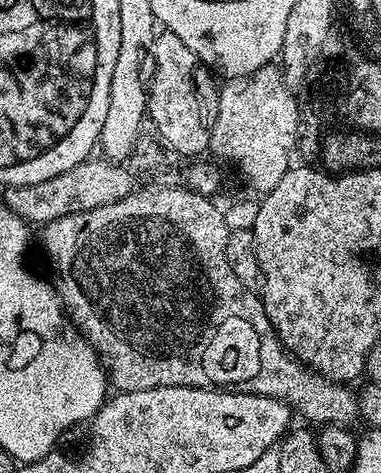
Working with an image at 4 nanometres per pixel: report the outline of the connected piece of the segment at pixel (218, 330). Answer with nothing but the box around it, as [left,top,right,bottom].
[37,185,359,426]

